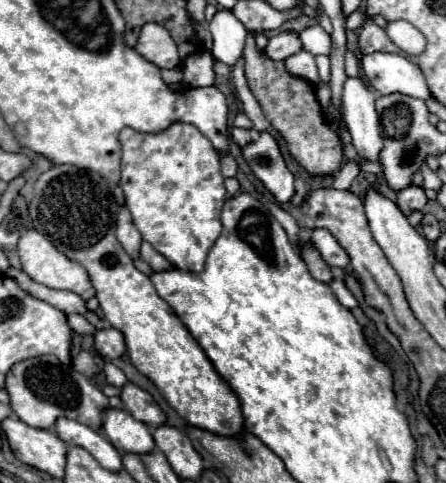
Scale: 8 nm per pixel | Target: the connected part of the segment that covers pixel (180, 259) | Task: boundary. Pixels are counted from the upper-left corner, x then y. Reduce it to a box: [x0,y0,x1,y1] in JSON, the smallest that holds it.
[119,123,227,273]

